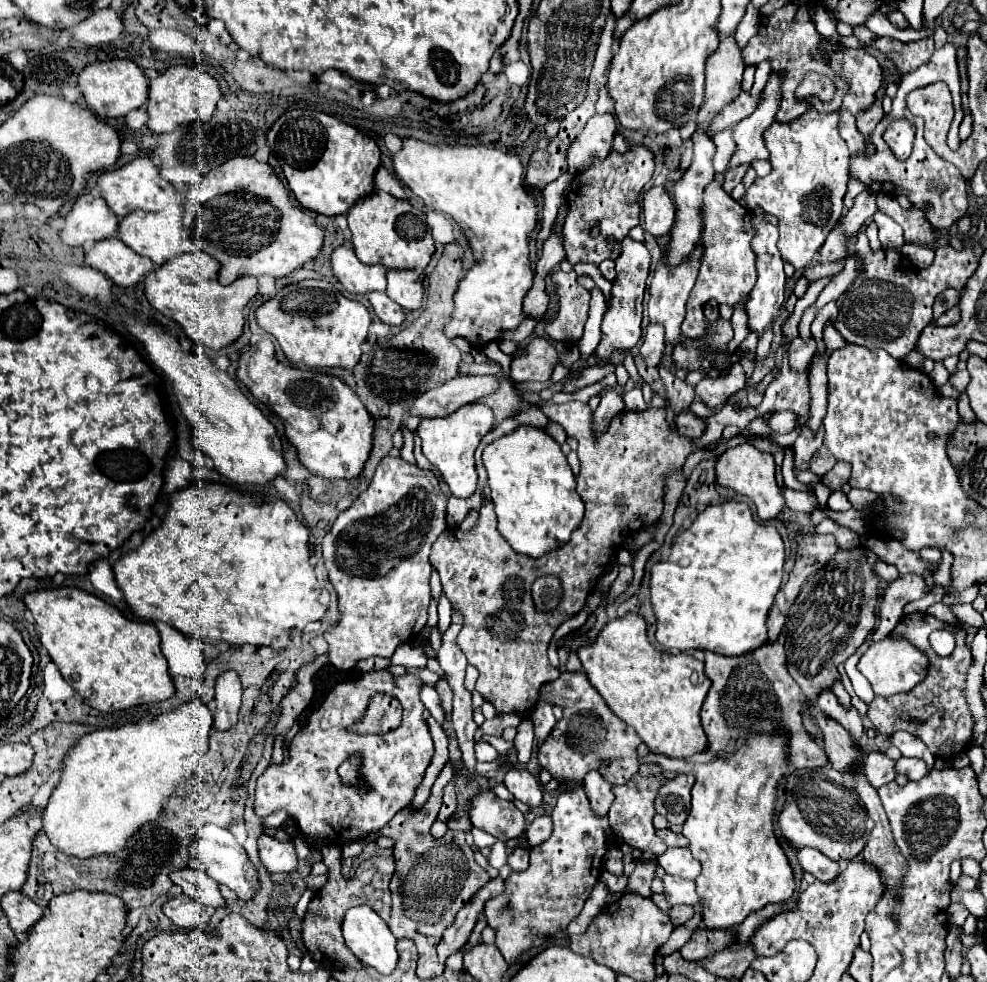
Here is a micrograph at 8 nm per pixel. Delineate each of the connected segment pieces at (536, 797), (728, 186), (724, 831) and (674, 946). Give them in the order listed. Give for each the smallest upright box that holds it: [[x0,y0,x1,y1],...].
[[504,767,542,807],[724,165,748,193],[640,737,794,929],[658,925,692,957]]

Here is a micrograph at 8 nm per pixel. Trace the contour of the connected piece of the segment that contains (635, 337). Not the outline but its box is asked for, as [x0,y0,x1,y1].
[596,237,650,365]

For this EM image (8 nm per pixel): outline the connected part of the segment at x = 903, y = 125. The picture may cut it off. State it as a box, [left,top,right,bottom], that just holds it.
[884,119,915,159]

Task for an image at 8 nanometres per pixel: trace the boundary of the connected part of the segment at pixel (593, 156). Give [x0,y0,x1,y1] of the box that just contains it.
[566,113,618,177]

